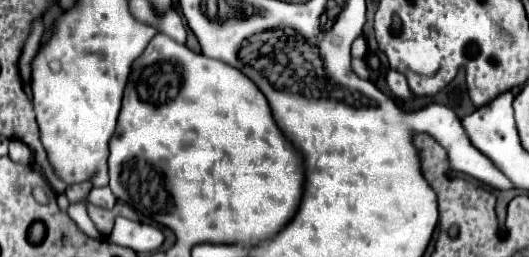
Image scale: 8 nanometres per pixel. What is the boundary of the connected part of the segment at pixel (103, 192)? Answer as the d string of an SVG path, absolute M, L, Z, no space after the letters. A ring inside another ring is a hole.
M93 188L89 194L89 202L101 208L113 208L115 206L115 196L111 194L111 190L105 188Z

